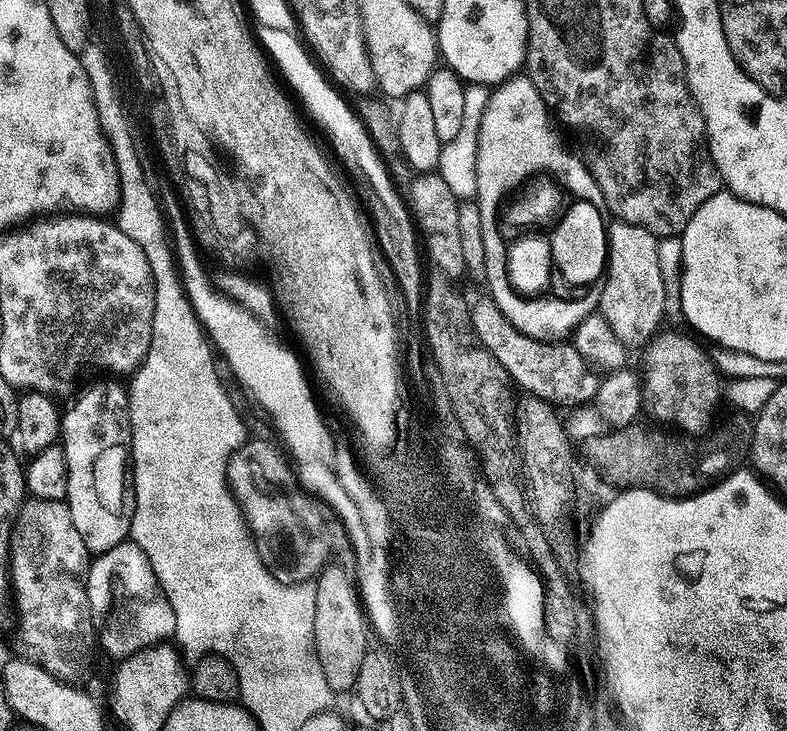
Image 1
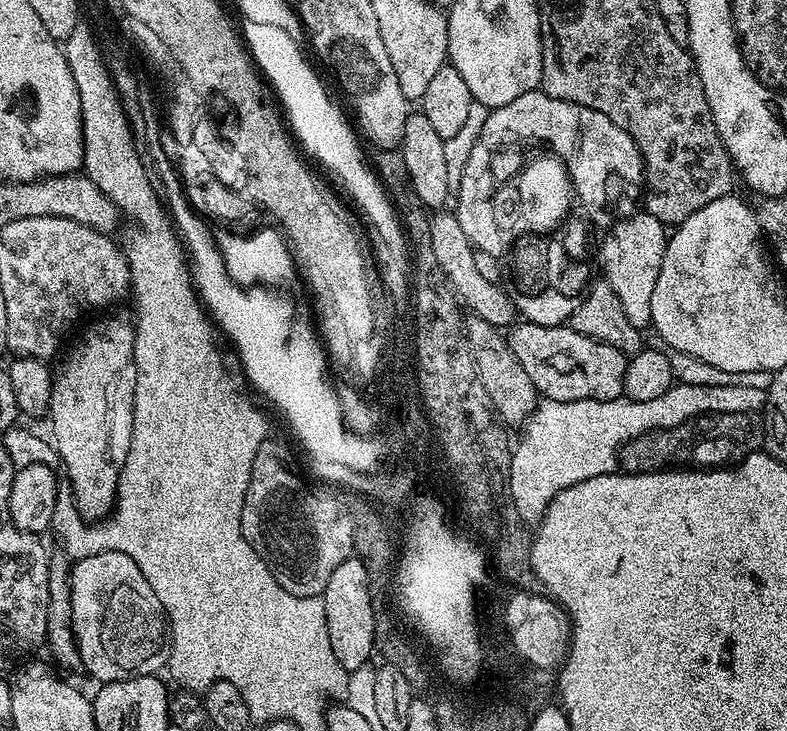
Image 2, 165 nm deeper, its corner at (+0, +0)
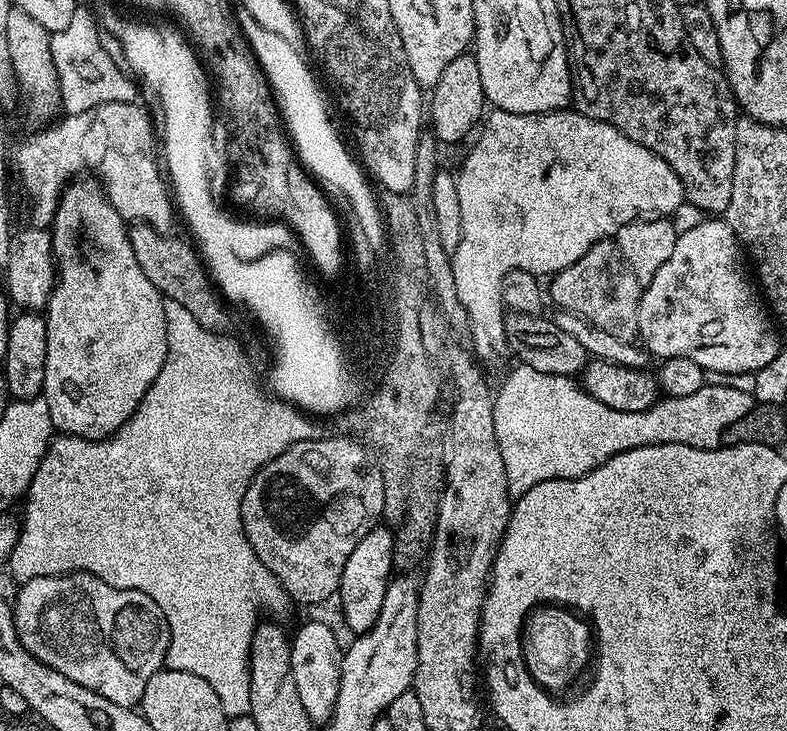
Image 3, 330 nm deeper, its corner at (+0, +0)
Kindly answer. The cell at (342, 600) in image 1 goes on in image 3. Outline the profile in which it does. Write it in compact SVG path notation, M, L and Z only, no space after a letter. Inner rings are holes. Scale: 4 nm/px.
M377 526L371 528L354 546L350 558L346 558L346 566L342 570L340 579L340 612L344 615L344 624L352 631L352 634L363 634L369 632L378 618L378 610L382 610L382 598L386 598L386 590L393 579L392 555L398 551L397 539L393 529L388 526Z

